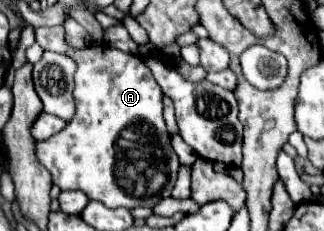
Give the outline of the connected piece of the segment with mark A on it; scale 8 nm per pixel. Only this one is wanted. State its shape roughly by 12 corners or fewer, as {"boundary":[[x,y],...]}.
{"boundary":[[64,27],[76,115],[36,143],[62,191],[154,207],[180,169],[160,85],[138,55]]}

